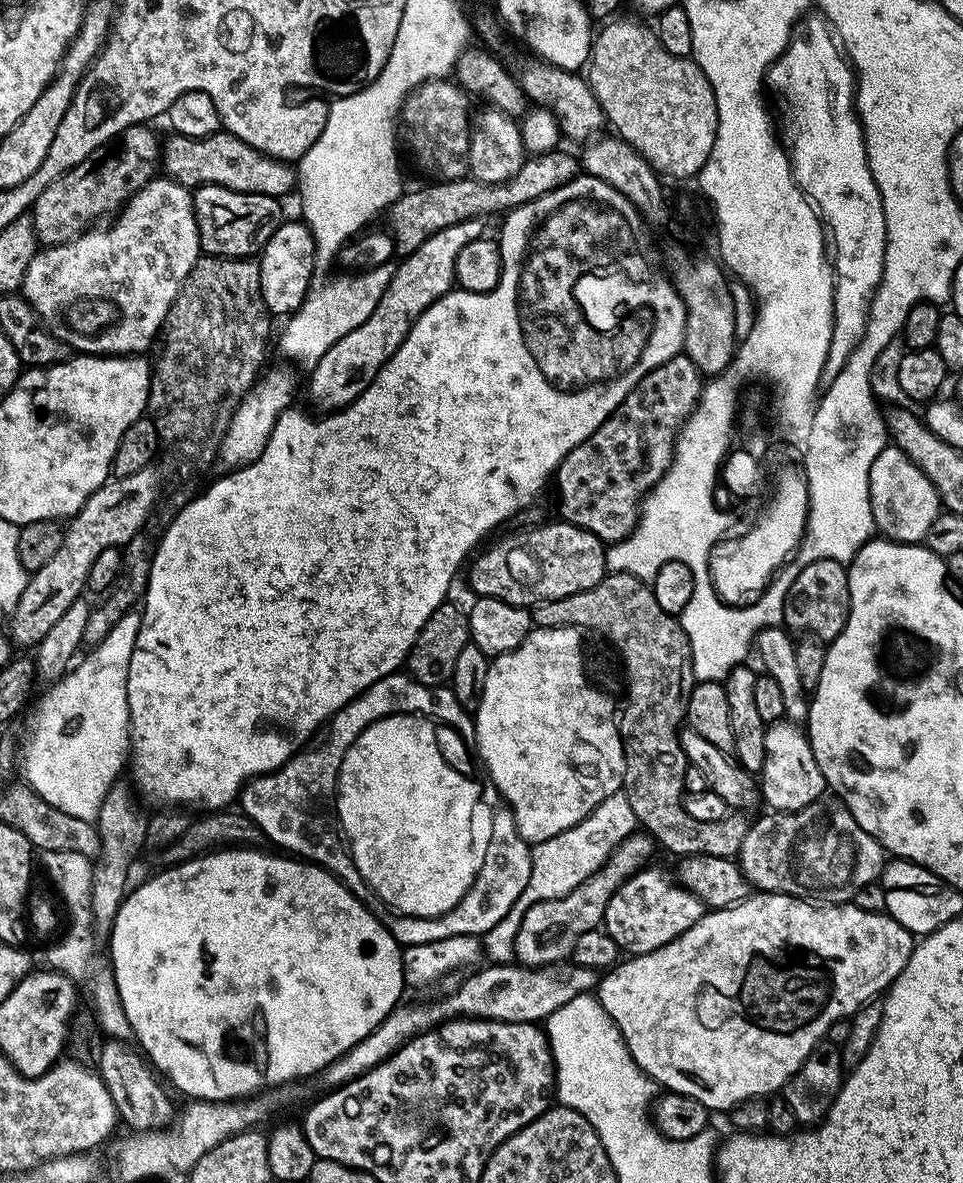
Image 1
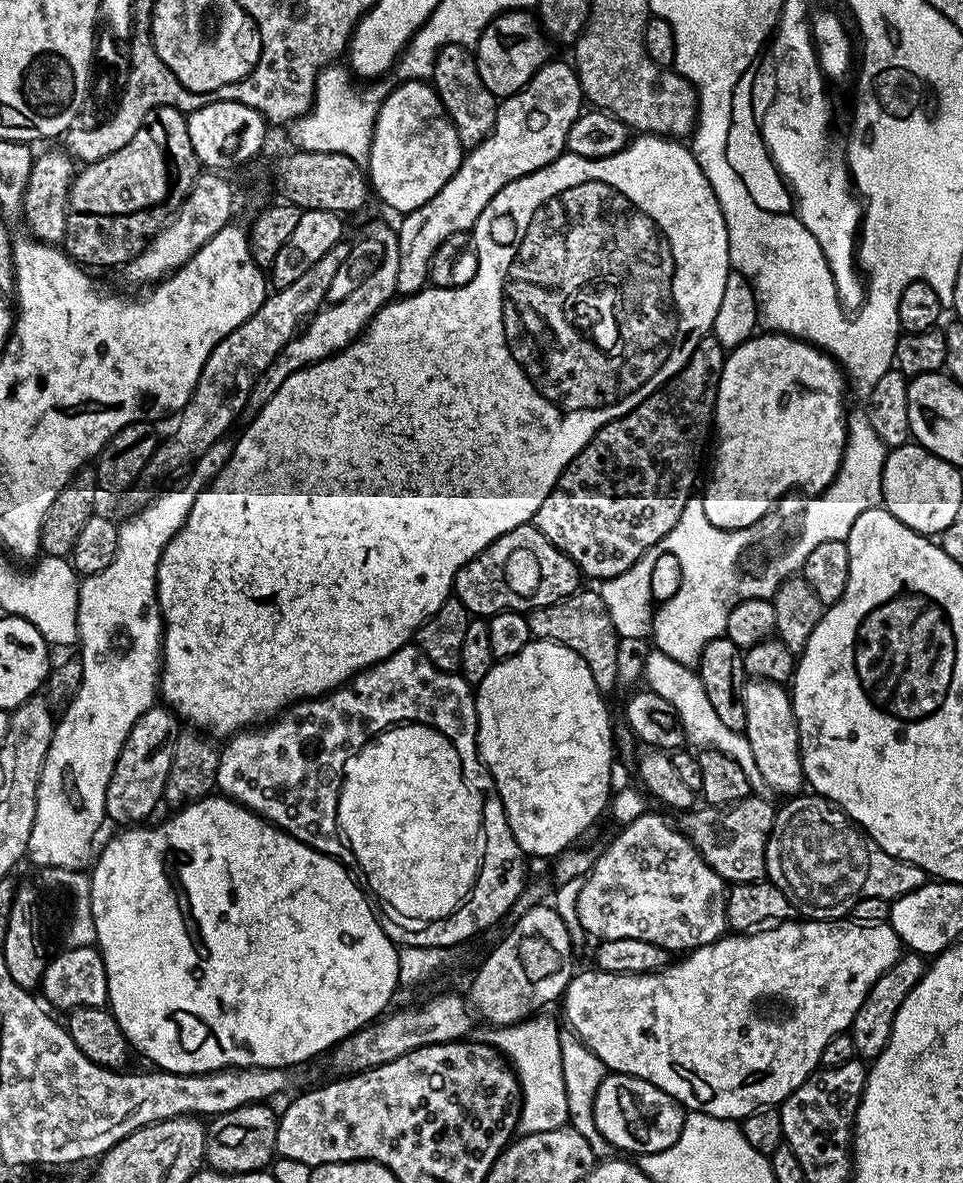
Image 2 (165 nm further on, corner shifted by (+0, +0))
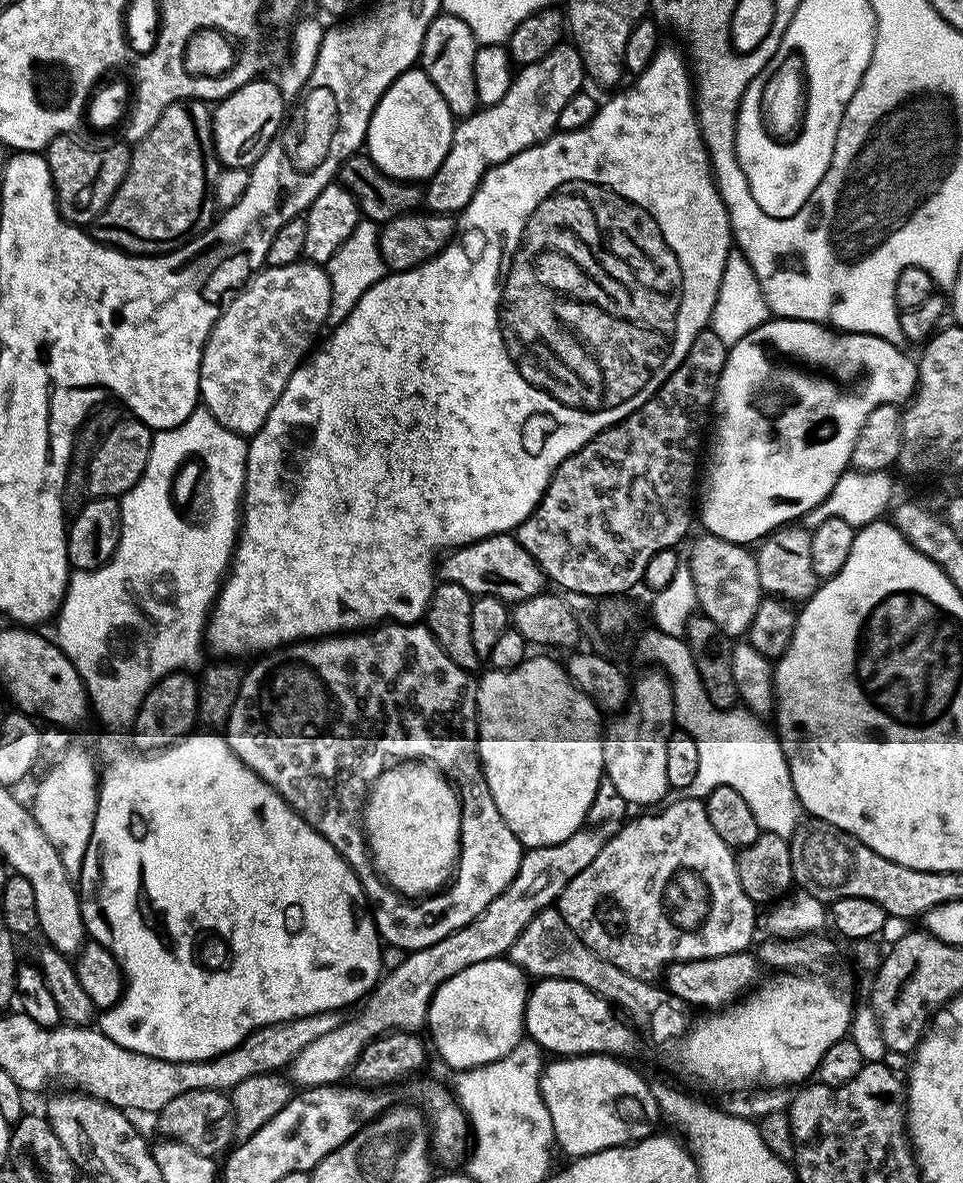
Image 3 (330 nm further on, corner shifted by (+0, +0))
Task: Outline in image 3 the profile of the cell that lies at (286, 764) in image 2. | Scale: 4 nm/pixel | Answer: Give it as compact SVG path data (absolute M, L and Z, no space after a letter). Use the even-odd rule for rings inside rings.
M385 622L371 630L301 640L257 660L260 661L249 672L247 669L240 681L238 698L226 725L228 745L351 866L360 880L381 941L402 947L407 953L417 952L477 920L482 910L514 882L522 855L520 839L498 814L498 806L494 806L494 798L482 778L477 746L477 681L446 658L434 634L420 622ZM406 760L436 765L457 789L476 788L476 796L464 794L460 798L460 865L450 883L439 894L411 902L376 873L362 827L362 813L372 785L393 762Z

